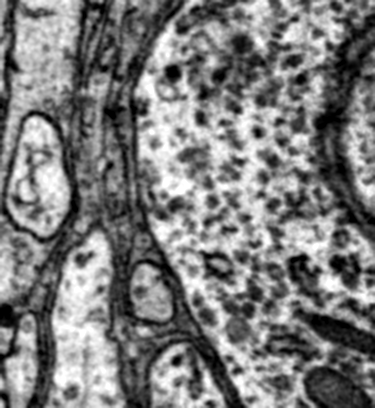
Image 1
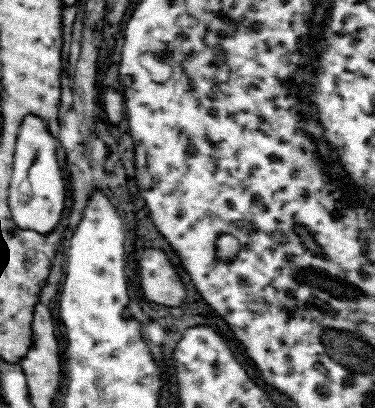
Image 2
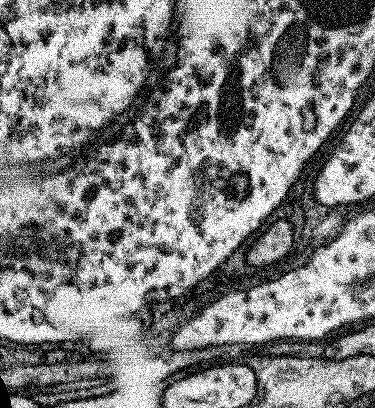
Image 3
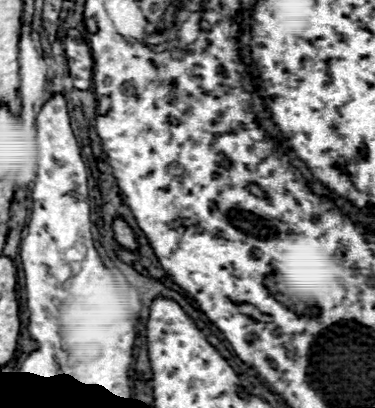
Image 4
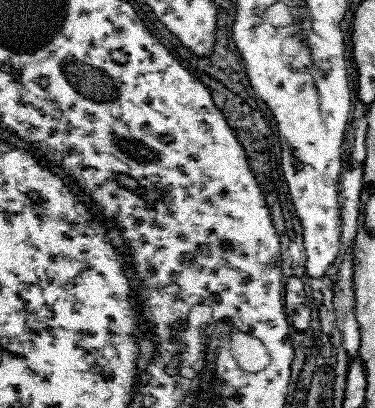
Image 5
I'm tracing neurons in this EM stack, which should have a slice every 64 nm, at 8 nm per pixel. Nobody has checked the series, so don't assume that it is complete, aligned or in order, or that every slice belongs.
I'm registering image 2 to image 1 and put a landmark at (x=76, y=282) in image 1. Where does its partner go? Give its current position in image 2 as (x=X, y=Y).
(x=86, y=271)

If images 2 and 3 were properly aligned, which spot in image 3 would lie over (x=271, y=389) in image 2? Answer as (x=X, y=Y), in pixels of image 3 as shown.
(x=349, y=110)

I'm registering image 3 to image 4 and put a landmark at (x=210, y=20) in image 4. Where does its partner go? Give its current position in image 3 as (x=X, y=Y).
(x=43, y=218)

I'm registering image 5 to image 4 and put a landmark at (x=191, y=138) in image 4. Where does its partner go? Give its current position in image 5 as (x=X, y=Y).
(x=182, y=229)

